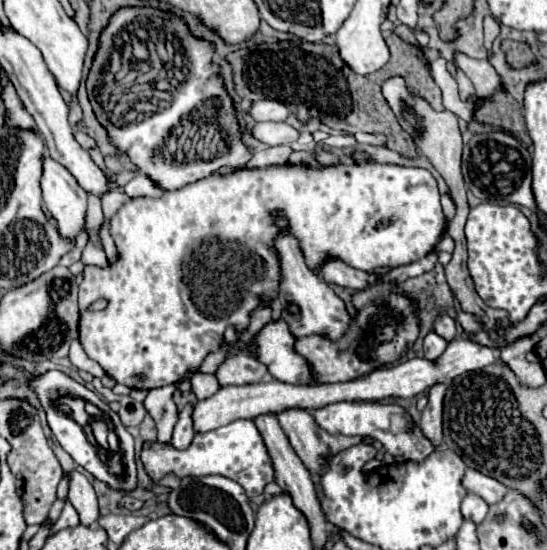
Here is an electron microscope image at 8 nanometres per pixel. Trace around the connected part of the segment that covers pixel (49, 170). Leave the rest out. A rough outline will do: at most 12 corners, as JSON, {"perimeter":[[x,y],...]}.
{"perimeter":[[44,158],[42,200],[66,240],[84,228],[88,196]]}

